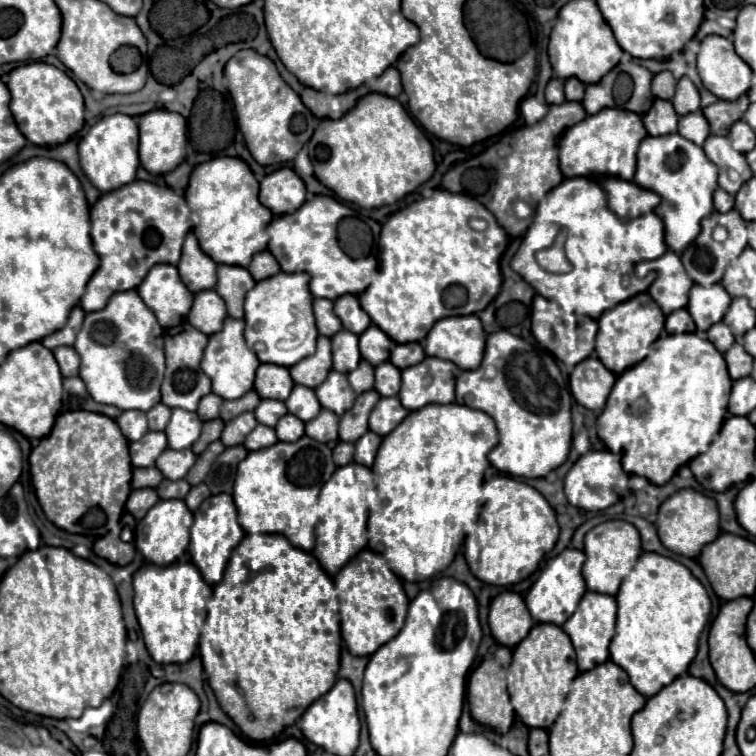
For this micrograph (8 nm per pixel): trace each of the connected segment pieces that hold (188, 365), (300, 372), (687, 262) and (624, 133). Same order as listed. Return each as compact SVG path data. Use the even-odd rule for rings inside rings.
M183 323L173 329L165 331L165 359L167 359L167 369L165 369L165 379L161 385L161 401L167 407L181 407L187 411L195 411L201 397L211 393L211 381L209 377L201 371L201 359L203 351L207 345L209 337L201 333L199 329L193 329L193 325Z
M319 337L317 339L317 351L313 355L305 357L303 361L299 361L297 365L289 367L289 371L291 371L293 381L299 385L305 385L309 389L315 389L317 385L321 385L331 371L329 337Z
M735 209L729 211L729 213L717 213L717 211L715 211L715 213L711 213L711 217L707 217L707 219L703 221L703 229L701 229L699 237L695 239L695 243L693 243L687 251L681 253L681 261L683 261L683 265L685 265L685 271L689 273L689 277L693 279L693 283L697 283L697 285L705 285L705 287L715 285L715 283L721 281L721 277L723 277L723 273L725 273L725 267L727 267L729 263L733 263L733 261L741 255L741 251L747 247L745 221L743 221L743 217L741 217ZM717 225L723 225L723 227L727 229L727 233L729 233L729 237L727 237L723 243L717 243L717 241L713 239L713 229L715 229Z
M601 109L597 115L587 115L585 121L567 129L559 145L559 167L563 177L619 177L633 181L635 155L639 143L647 137L641 117L625 109Z

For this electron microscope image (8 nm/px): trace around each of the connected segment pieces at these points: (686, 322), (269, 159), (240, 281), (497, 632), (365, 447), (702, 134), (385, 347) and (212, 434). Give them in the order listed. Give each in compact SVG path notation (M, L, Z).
M677 309L677 313L667 315L665 331L667 333L687 333L687 331L695 331L693 319L689 317L687 309Z
M253 49L237 51L225 65L225 77L235 105L237 127L243 133L253 159L259 165L281 165L295 159L299 149L311 139L319 121L305 109L297 93L281 81L273 61Z
M219 265L217 267L217 287L215 291L227 303L227 315L233 319L243 319L243 299L247 291L255 285L251 273L243 267Z
M507 591L495 597L489 609L489 627L499 645L513 649L519 641L523 641L533 627L523 596Z
M367 431L367 433L355 443L355 463L365 465L365 467L371 467L373 461L375 461L379 443L381 443L381 437L377 437L377 433L373 433L373 431Z
M689 113L689 117L679 119L679 135L693 141L695 145L703 145L709 137L709 123L705 121L703 113Z
M375 325L365 329L363 335L359 335L361 357L373 367L389 359L389 347L391 347L391 339L385 333L381 333L381 329L377 329Z
M213 419L213 421L205 421L203 423L203 431L201 431L201 437L197 439L197 443L193 445L193 453L203 453L207 449L209 443L217 441L221 437L221 431L223 431L223 421L221 419Z

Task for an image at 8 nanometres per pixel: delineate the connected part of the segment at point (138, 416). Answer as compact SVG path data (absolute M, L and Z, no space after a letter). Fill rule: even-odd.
M123 411L115 421L129 441L139 441L147 433L147 417L141 411Z

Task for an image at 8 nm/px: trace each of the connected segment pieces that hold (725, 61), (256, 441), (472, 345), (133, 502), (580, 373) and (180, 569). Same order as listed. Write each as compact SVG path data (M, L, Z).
M707 35L701 41L697 71L705 89L723 101L735 101L752 86L753 71L721 35Z
M257 425L249 437L245 439L245 449L247 451L259 451L259 449L267 449L269 445L275 445L277 443L277 435L275 435L275 429L267 427L267 425Z
M477 315L445 317L437 321L423 341L429 357L453 361L459 369L477 369L483 359L486 333Z
M137 489L137 491L131 491L129 495L129 501L127 501L127 511L135 517L135 519L141 519L145 517L145 513L159 501L157 493L153 489Z
M595 355L581 361L569 375L569 387L575 401L591 411L603 409L613 383L615 375L609 373Z
M173 563L167 567L143 565L135 577L135 613L141 625L141 635L155 663L187 663L199 647L199 635L207 615L207 599L213 589L203 581L193 563Z

